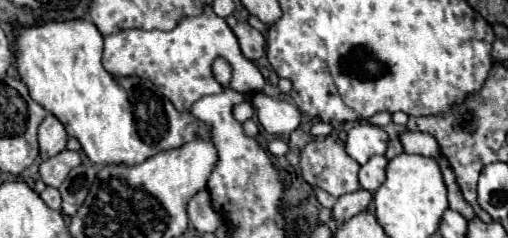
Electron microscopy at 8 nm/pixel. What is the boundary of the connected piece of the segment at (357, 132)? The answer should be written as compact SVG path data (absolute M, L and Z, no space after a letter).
M360 121L348 131L346 153L354 161L364 165L372 155L384 155L386 145L388 145L388 135L384 129L370 125L366 121Z

